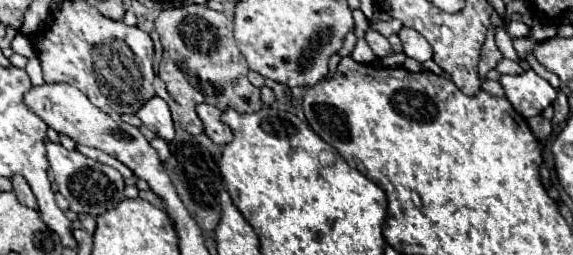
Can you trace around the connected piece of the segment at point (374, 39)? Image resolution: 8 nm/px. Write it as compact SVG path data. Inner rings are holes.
M368 29L368 31L366 31L366 41L368 41L368 45L370 45L372 53L374 53L378 59L384 59L384 57L388 57L388 55L392 55L392 53L394 53L394 51L390 49L388 39L386 39L386 37L382 37L380 33L372 31L372 29Z

